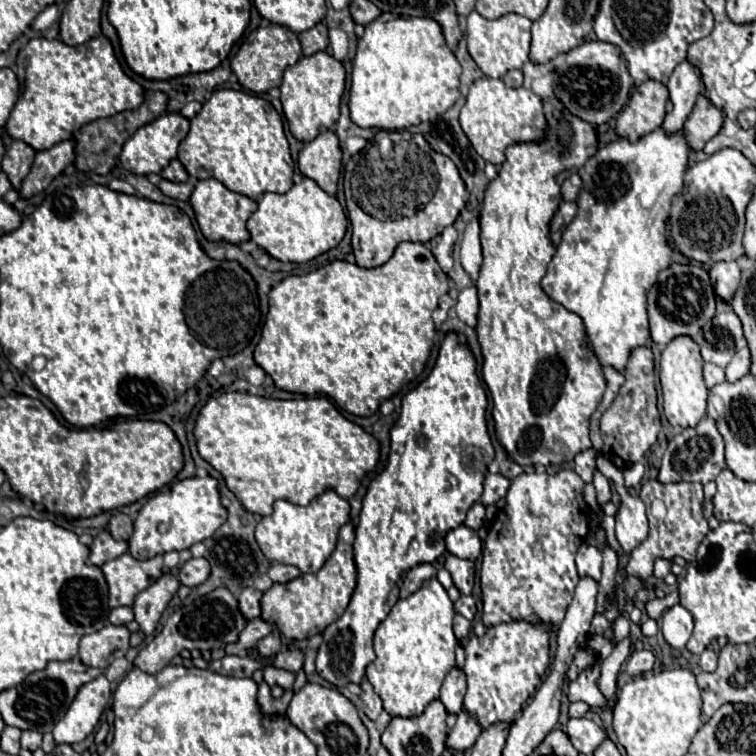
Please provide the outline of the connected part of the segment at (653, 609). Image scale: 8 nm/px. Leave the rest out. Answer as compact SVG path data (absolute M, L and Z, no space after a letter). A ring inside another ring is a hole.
M677 590L666 595L663 599L654 598L645 604L648 616L652 619L658 619L663 612L672 605L679 603L680 597ZM673 599L673 600L672 600Z

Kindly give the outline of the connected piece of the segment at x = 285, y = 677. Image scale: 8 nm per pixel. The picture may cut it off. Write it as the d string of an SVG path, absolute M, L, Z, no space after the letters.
M270 665L264 669L264 677L266 677L266 683L270 683L270 685L282 685L284 689L290 689L294 675L290 675L284 669L276 669Z

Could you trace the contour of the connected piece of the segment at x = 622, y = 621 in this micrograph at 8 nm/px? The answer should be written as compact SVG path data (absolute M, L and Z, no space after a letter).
M620 615L620 617L616 619L614 639L612 639L612 643L614 643L614 645L616 645L616 643L620 643L624 637L628 637L628 633L630 633L630 619L628 619L628 617L624 617L624 615Z

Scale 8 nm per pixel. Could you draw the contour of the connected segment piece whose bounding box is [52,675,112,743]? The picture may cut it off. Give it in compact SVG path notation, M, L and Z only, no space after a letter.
M104 675L80 687L76 699L68 707L62 721L52 729L56 743L78 743L84 741L102 715L112 698L110 683Z

